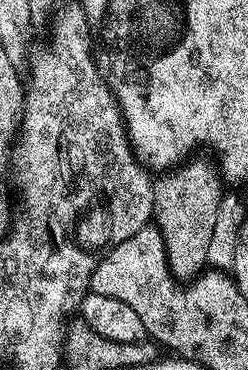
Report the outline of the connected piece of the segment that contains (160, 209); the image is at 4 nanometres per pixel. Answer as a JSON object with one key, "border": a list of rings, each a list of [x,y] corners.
{"border":[[[202,157],[192,160],[182,161],[177,167],[163,172],[159,176],[162,177],[159,181],[157,178],[153,182],[154,212],[152,217],[162,232],[170,271],[178,279],[192,279],[207,268],[208,242],[212,239],[216,211],[220,207],[220,199],[224,192],[223,174],[219,166],[215,162],[214,166],[212,162],[205,161]]]}

